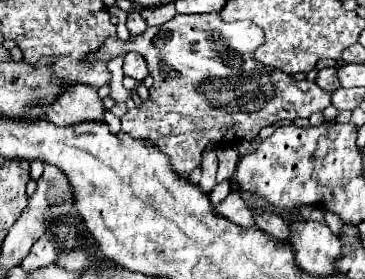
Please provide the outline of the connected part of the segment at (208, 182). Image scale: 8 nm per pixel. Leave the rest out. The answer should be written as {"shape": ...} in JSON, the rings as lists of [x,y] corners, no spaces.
{"shape":[[[206,148],[204,156],[202,156],[202,180],[200,180],[200,188],[204,188],[206,194],[210,194],[210,190],[216,184],[216,168],[218,168],[216,150]]]}

